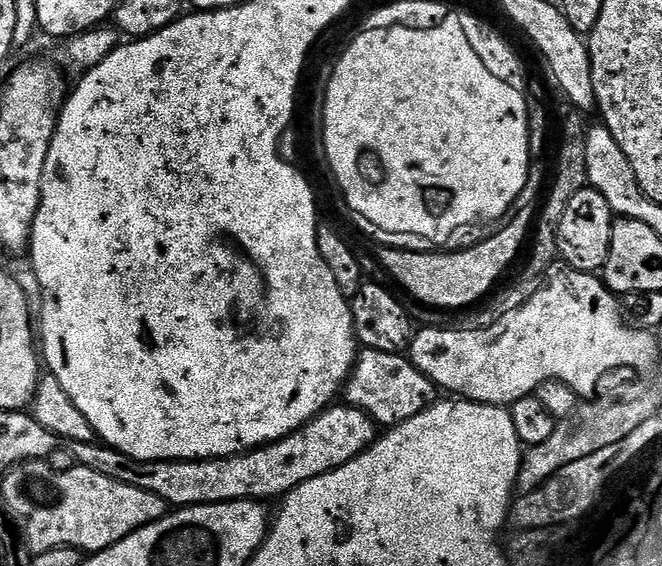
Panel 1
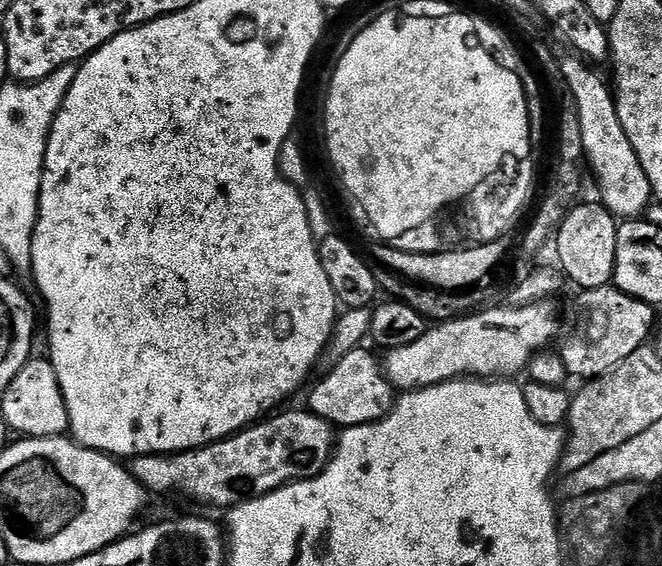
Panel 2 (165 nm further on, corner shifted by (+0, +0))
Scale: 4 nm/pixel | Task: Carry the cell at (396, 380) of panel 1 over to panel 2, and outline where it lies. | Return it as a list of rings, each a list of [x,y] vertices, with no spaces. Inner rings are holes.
[[[361,346],[350,350],[346,358],[342,358],[323,373],[324,377],[316,385],[315,383],[311,385],[313,388],[308,396],[307,411],[322,418],[327,424],[343,430],[373,424],[375,420],[381,420],[392,409],[393,386],[384,374],[381,361],[375,360],[366,349],[367,347]]]

